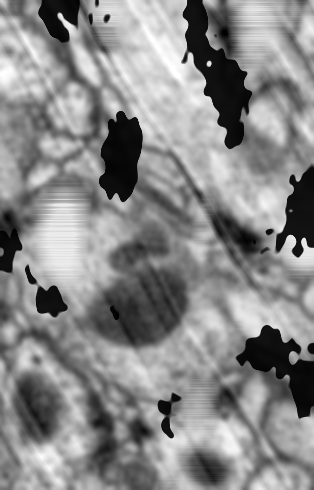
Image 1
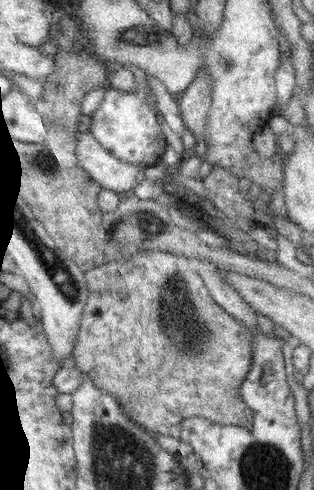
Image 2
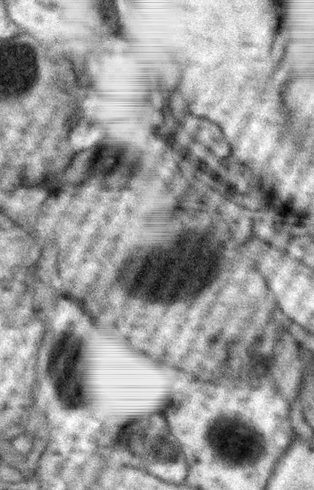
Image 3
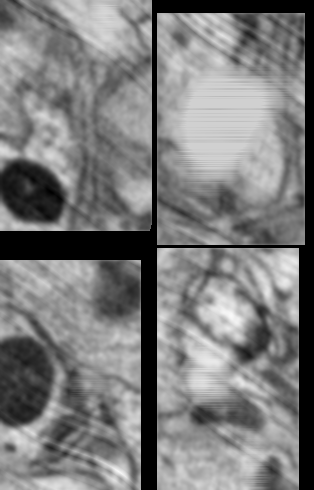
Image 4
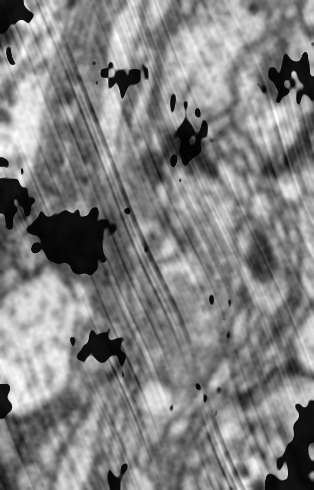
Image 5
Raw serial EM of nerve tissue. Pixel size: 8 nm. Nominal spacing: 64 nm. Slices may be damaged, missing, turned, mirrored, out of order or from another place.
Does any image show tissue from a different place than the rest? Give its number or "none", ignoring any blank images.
5

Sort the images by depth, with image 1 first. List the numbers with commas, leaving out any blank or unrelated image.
1, 3, 4, 2

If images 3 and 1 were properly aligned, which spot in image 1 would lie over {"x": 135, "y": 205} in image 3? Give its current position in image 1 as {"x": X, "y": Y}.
{"x": 97, "y": 243}

